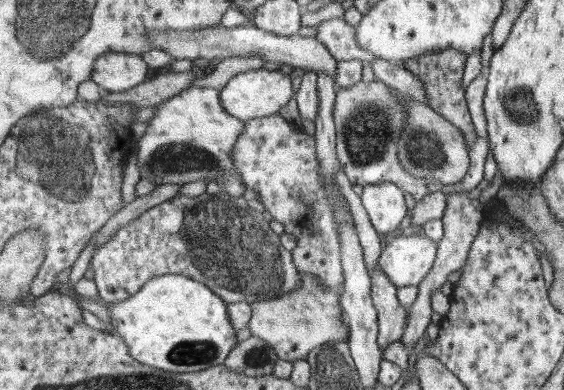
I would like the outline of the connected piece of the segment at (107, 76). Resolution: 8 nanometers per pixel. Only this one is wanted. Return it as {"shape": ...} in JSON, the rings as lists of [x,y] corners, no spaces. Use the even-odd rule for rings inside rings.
{"shape":[[[108,52],[96,59],[92,79],[101,92],[125,92],[142,84],[148,76],[148,64],[134,53]]]}

